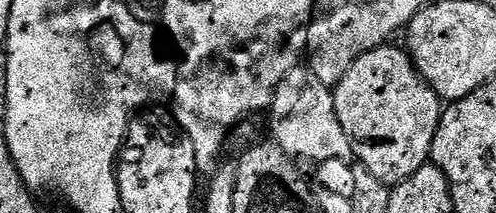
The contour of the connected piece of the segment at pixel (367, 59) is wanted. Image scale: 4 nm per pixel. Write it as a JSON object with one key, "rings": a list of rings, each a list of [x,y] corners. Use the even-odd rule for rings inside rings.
{"rings":[[[383,45],[364,53],[332,88],[336,117],[344,125],[353,158],[381,183],[402,183],[416,169],[427,166],[443,100],[439,99],[414,68],[401,46]]]}

